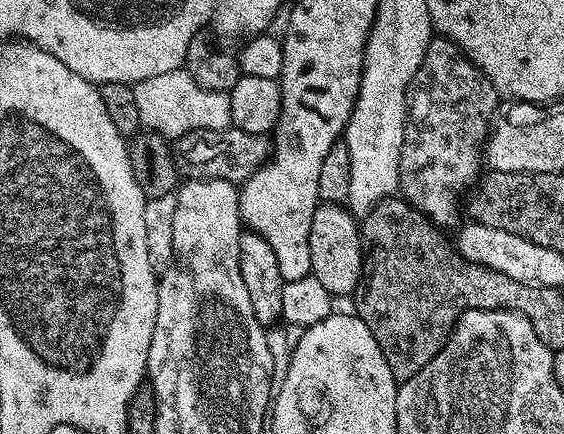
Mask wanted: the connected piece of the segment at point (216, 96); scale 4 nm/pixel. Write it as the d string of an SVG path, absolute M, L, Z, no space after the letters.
M183 68L169 74L156 74L153 78L145 78L133 87L144 129L160 132L168 138L178 138L202 128L225 132L231 127L227 93L197 86L197 82L193 82L191 75Z

